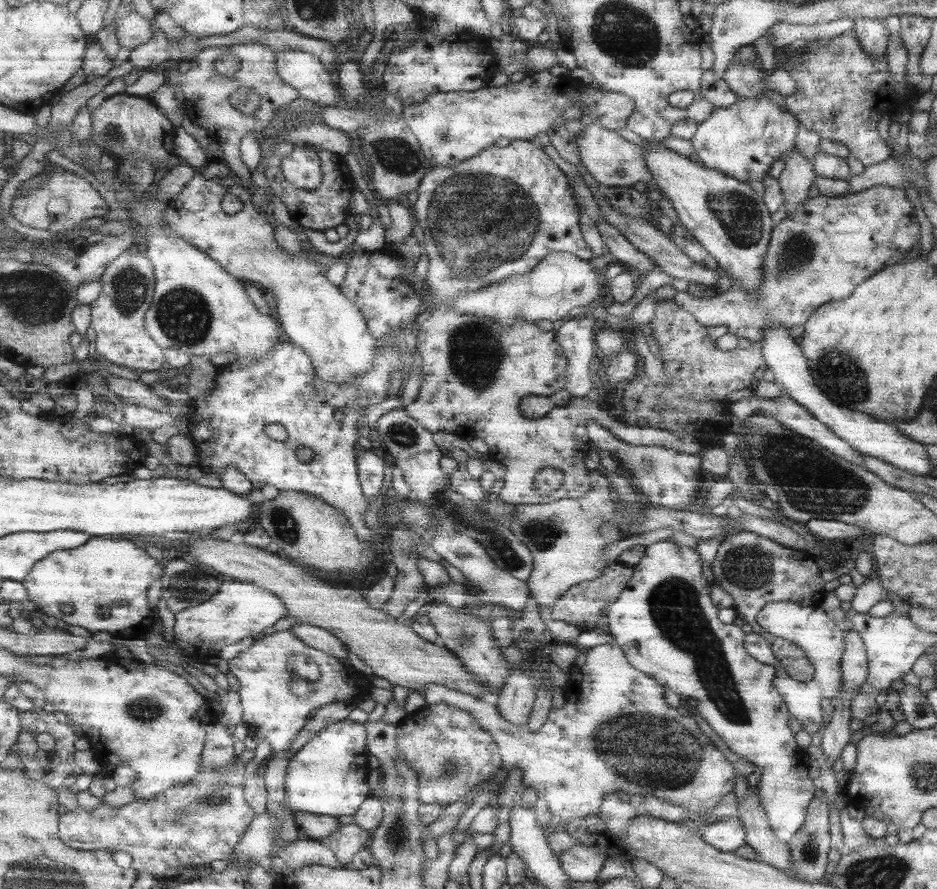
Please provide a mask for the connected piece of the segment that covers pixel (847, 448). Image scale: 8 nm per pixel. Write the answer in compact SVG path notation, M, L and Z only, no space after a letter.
M782 395L774 399L762 399L752 396L750 400L742 399L731 405L731 416L736 417L738 420L750 418L756 412L761 413L766 417L777 420L782 426L788 430L810 439L812 442L819 444L824 450L835 454L842 460L847 460L856 466L861 466L863 455L861 455L855 448L852 448L845 440L838 438L826 425L816 420L805 408L800 406L797 402L790 399L786 395Z

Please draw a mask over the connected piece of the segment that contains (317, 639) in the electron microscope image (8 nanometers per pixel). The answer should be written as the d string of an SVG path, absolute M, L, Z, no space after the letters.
M295 624L292 632L300 640L304 640L306 644L312 646L312 648L322 650L322 652L328 652L331 656L346 663L348 662L348 657L352 654L348 645L344 644L336 634L326 631L324 628L310 624Z

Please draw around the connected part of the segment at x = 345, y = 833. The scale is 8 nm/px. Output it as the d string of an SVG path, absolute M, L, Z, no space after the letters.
M349 824L333 832L325 842L337 854L343 866L349 866L360 850L368 848L370 834L370 831L365 831L358 825Z

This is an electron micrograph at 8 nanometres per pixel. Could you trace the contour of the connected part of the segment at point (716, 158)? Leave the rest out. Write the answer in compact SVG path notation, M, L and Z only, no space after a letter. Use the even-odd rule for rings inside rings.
M762 94L748 100L739 98L728 109L716 107L710 117L699 124L690 141L700 164L706 168L720 171L742 183L762 182L782 153L795 147L798 127L798 120L792 114Z

